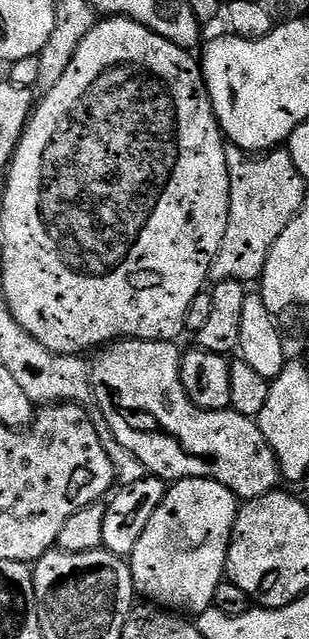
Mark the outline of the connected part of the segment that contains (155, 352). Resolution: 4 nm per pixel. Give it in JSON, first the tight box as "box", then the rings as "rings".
{"box":[89,340,282,500],"rings":[[[117,340],[103,347],[103,349],[95,355],[95,357],[97,356],[96,359],[91,359],[89,378],[92,381],[93,394],[96,397],[102,415],[106,418],[106,424],[109,425],[114,440],[118,440],[118,444],[122,444],[126,451],[134,452],[134,456],[141,461],[145,471],[147,471],[149,475],[155,476],[168,484],[181,482],[187,478],[209,478],[218,484],[222,484],[226,488],[230,488],[230,492],[236,495],[237,499],[240,500],[261,498],[262,495],[269,494],[271,490],[277,489],[277,487],[281,485],[280,482],[282,482],[280,465],[274,456],[274,452],[270,448],[270,444],[266,440],[266,436],[262,436],[259,421],[255,418],[242,416],[237,410],[231,408],[227,410],[203,410],[194,405],[180,379],[180,360],[182,354],[181,351],[176,351],[176,345],[177,343],[175,341],[146,342],[143,340]]]}

